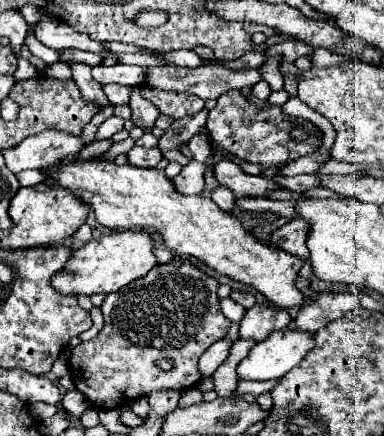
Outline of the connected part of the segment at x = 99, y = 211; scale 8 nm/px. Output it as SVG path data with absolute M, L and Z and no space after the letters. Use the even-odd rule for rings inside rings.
M73 155L43 169L43 173L59 187L73 191L77 199L91 205L97 221L105 227L147 229L161 233L169 251L177 255L193 255L217 273L255 287L281 309L301 307L305 303L301 291L295 287L295 277L303 265L299 257L259 243L249 231L243 229L235 215L219 209L211 199L201 195L185 197L177 193L173 181L159 169L115 165L109 159L83 161L79 155Z

